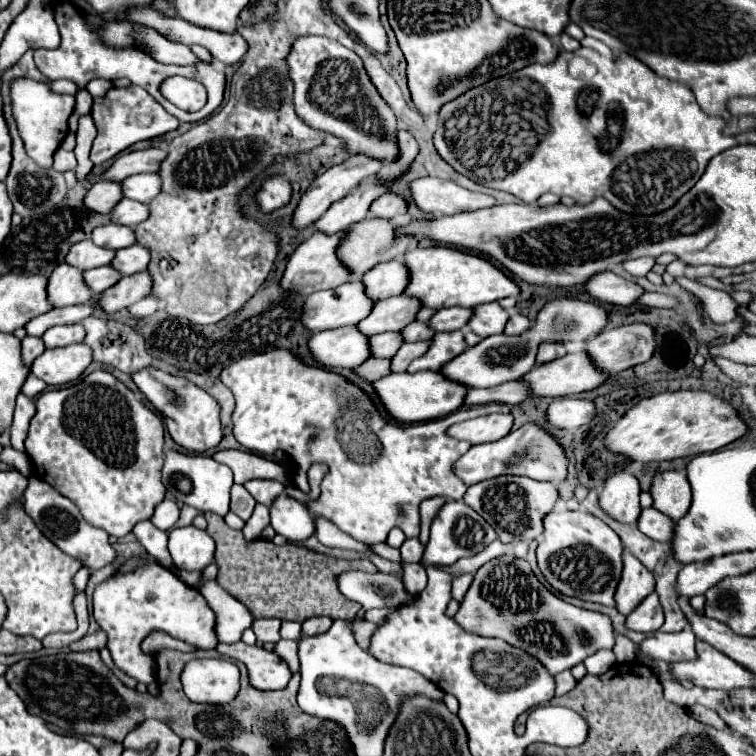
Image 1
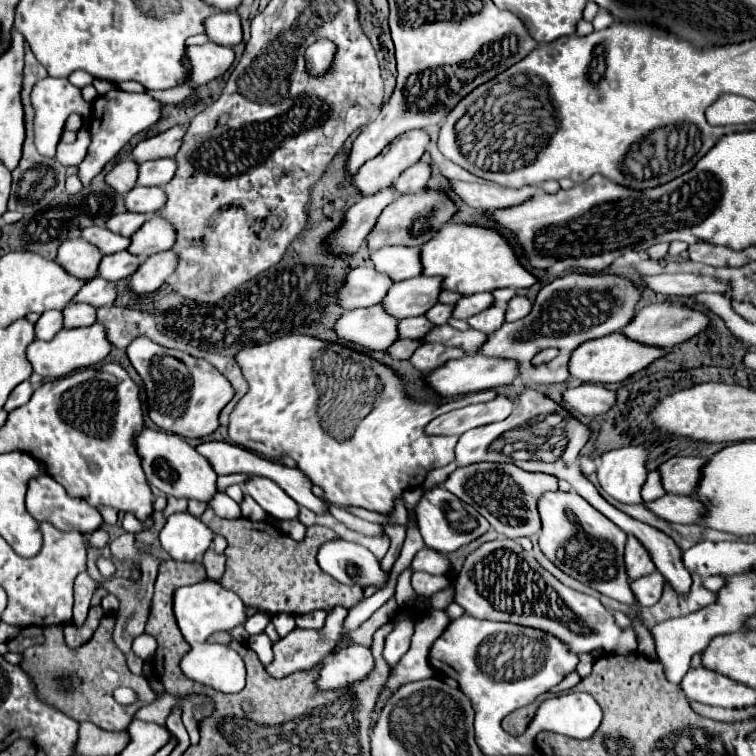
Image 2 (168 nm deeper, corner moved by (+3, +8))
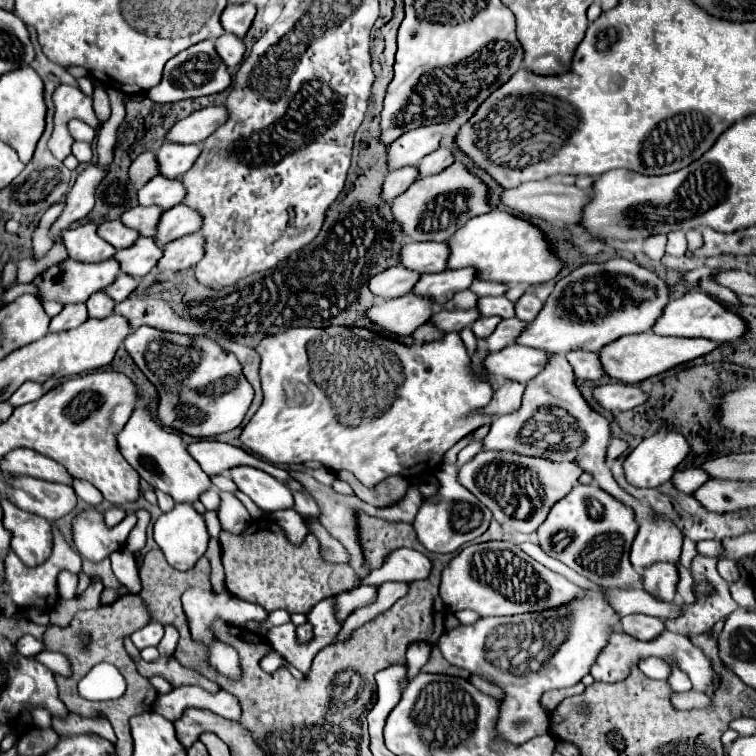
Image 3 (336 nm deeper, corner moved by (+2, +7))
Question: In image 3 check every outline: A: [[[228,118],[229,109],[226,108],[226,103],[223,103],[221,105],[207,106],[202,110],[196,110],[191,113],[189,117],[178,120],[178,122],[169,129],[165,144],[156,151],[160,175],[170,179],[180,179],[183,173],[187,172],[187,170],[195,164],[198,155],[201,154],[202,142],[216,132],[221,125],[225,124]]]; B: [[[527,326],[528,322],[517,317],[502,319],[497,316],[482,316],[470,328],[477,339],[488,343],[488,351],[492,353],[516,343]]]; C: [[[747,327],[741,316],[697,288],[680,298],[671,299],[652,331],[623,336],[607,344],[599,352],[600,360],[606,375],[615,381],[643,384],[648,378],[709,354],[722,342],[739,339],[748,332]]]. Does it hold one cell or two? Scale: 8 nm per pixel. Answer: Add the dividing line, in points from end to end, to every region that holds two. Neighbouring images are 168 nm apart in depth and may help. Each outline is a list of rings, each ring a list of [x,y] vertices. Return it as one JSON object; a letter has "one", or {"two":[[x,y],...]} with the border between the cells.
{"A":{"two":[[166,141],[183,143],[200,144]]},"B":{"two":[[501,318],[492,332],[484,339]]},"C":{"two":[[651,331],[661,335],[705,337],[719,343]]}}

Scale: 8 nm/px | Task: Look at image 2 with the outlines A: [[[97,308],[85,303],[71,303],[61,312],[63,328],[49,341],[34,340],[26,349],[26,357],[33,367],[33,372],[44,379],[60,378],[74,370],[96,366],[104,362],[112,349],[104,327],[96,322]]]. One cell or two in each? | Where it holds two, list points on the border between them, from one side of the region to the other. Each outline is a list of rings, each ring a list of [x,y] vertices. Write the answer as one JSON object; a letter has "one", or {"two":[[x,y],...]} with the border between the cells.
{"A":{"two":[[95,322],[87,326],[63,328]]}}

